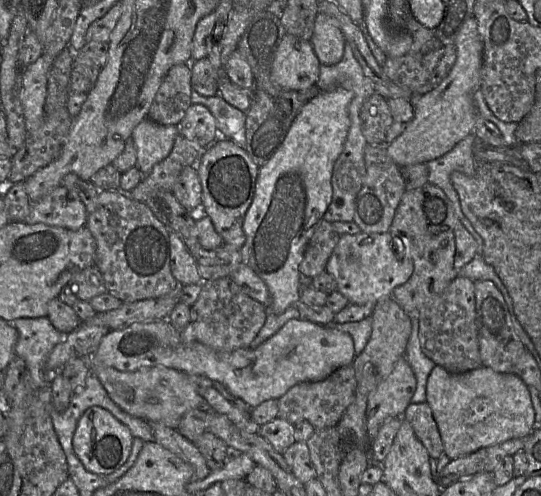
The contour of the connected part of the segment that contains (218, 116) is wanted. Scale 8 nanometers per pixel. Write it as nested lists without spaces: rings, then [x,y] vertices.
[[[191,91],[191,102],[204,105],[216,120],[216,128],[228,139],[244,148],[246,142],[246,113],[230,105],[218,94],[205,97]]]

